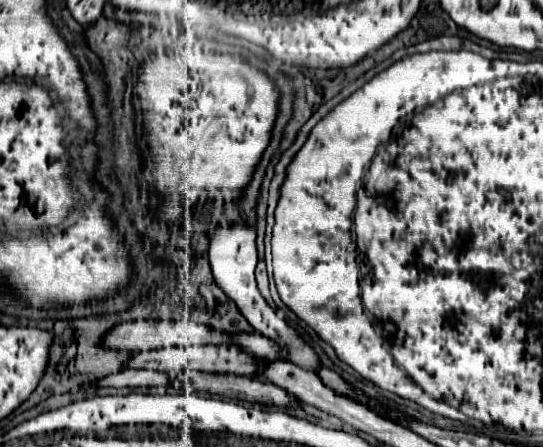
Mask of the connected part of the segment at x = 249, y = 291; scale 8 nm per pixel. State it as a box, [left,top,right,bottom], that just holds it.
[209,225,319,371]

